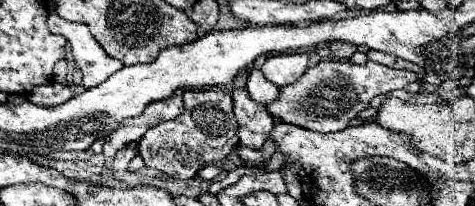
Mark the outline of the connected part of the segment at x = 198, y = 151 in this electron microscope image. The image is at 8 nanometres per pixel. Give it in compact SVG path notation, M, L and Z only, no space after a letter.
M223 88L183 90L183 102L185 102L185 110L183 110L181 118L173 118L169 122L161 122L161 126L153 126L153 130L147 130L143 140L139 142L139 154L143 156L145 166L157 168L177 180L193 178L199 168L223 160L239 144L237 142L237 120L233 118L233 98L227 90L223 90Z

